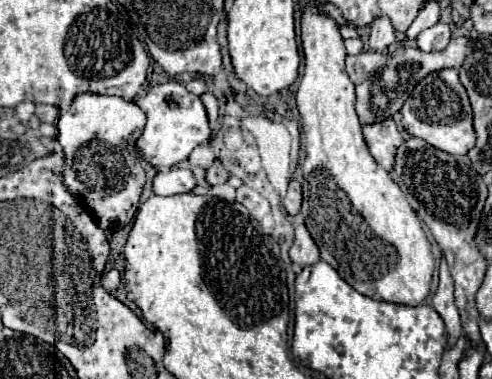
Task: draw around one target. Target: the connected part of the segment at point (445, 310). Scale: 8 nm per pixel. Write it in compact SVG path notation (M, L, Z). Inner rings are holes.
M445 259L441 261L439 277L441 277L439 279L439 289L435 291L431 305L441 315L443 323L445 323L445 329L447 329L447 335L449 335L449 341L447 341L447 349L449 349L463 335L463 327L461 327L459 311L457 311L457 307L453 303L453 279L449 275L449 269L447 269Z

